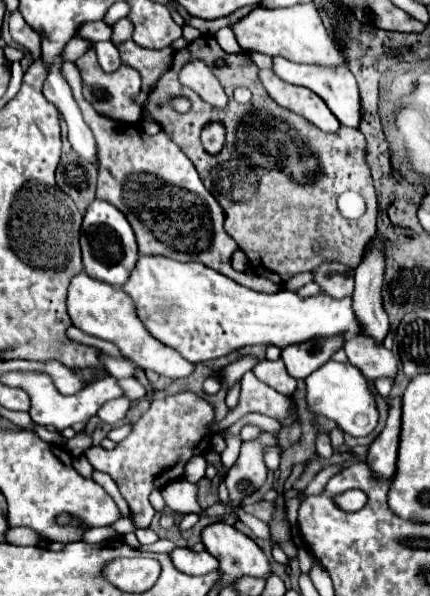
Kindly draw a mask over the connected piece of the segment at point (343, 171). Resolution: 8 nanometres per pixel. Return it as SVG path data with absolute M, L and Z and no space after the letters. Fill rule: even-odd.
M200 36L198 40L190 42L188 48L176 52L172 68L158 80L158 84L150 92L144 108L162 126L162 130L166 130L166 134L180 146L180 150L190 158L190 162L200 172L200 178L202 178L202 184L206 186L206 190L212 192L214 198L218 200L218 204L224 208L224 214L226 214L224 228L238 242L240 250L248 256L248 262L250 262L250 268L254 274L260 274L260 276L272 274L278 282L286 282L296 272L312 270L316 264L320 264L320 260L338 260L338 262L348 264L352 268L356 268L362 262L364 248L366 248L368 240L372 238L372 234L376 234L378 206L376 206L372 176L370 176L366 160L364 160L366 140L356 128L342 126L340 132L336 132L336 134L324 134L318 128L314 128L312 124L306 124L306 120L296 116L294 112L280 108L264 90L264 86L258 78L258 68L252 62L252 58L248 54L224 54L224 50L216 44L216 40L212 36ZM216 58L226 60L226 74L218 76L222 80L226 94L232 96L234 88L248 86L248 90L254 96L250 100L250 104L236 104L236 100L230 98L228 106L222 110L208 108L208 104L204 104L204 100L200 100L200 96L196 96L194 92L188 94L180 86L178 74L180 74L180 68L184 68L184 64L188 64L192 60L202 60L208 66L212 66L212 62ZM174 96L188 96L192 102L192 108L186 114L176 112L174 108L170 108L170 98L174 98ZM208 122L220 122L226 128L226 144L218 154L208 154L200 142L200 132ZM348 190L362 194L366 200L366 212L364 212L364 216L360 216L356 220L344 218L336 206L338 196ZM314 242L320 244L320 252L314 252L314 248L312 248Z

